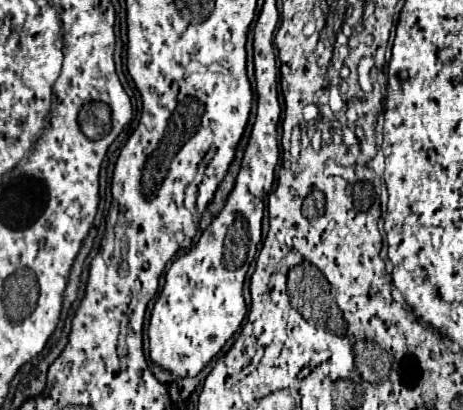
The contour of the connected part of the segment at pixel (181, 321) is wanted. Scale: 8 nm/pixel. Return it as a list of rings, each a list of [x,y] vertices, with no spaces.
[[[259,17],[253,35],[255,83],[257,83],[257,117],[245,149],[241,171],[223,211],[203,231],[199,243],[185,255],[177,257],[165,275],[165,287],[159,293],[149,321],[149,357],[161,369],[179,377],[197,377],[221,347],[237,333],[245,319],[247,305],[243,283],[249,265],[255,259],[261,241],[261,219],[265,199],[275,181],[280,160],[278,124],[282,108],[277,85],[279,69],[273,51],[273,33],[279,17]]]

